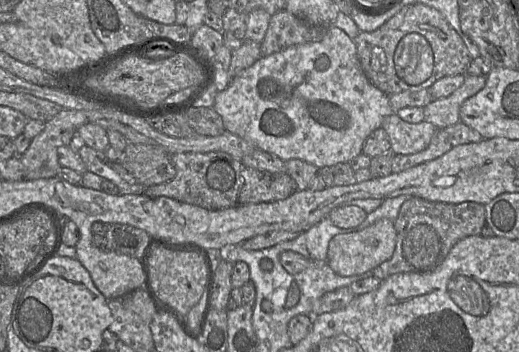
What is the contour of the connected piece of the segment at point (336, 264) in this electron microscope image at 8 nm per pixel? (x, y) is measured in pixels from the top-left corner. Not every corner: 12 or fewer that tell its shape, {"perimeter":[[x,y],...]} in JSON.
{"perimeter":[[394,221],[335,235],[327,263],[340,276],[372,271],[392,257]]}

